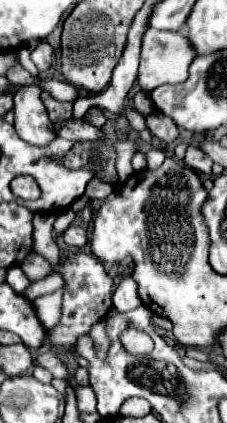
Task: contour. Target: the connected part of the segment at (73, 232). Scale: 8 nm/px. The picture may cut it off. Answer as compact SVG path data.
M71 225L65 233L63 233L63 239L67 245L71 247L83 247L87 243L87 231L85 227L81 225Z

